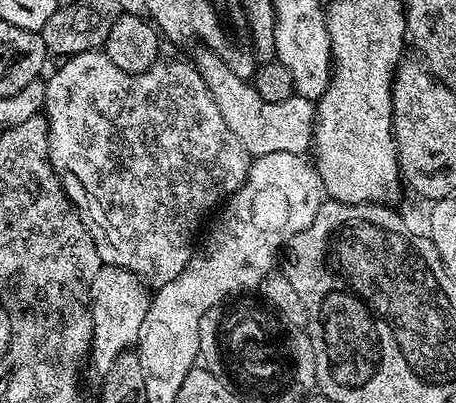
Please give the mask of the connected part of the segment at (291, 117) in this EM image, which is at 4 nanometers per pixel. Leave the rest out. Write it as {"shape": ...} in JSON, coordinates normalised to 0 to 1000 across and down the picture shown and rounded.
{"shape":[[[445,132],[425,144],[425,161],[443,199],[452,199],[452,218],[461,218],[461,238],[469,238],[469,258],[478,258],[478,278],[487,278],[487,298],[496,298],[496,318],[504,318],[504,328],[531,347],[548,387],[596,377],[636,377],[664,387],[678,380],[684,313],[693,303],[686,246],[643,238],[607,253],[575,248],[550,201],[524,194],[478,136]]]}

